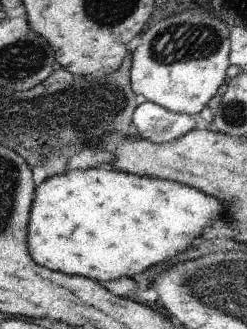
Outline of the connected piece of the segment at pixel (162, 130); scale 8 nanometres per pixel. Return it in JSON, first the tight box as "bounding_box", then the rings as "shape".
{"bounding_box":[131,100,193,144],"shape":[[[139,100],[131,122],[133,132],[143,140],[151,140],[153,144],[171,142],[193,130],[193,120],[189,116],[169,112],[167,108],[145,100]]]}

